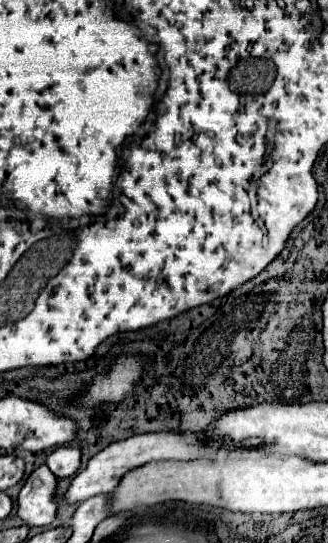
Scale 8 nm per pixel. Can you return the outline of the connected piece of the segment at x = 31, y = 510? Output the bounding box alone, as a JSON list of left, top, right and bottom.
[17,465,57,527]

